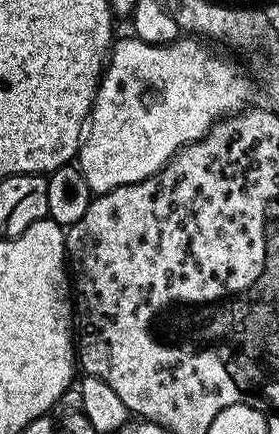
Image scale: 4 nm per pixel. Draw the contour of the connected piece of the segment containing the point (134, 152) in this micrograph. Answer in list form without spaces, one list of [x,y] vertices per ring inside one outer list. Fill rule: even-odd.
[[[127,36],[127,38],[119,37],[111,46],[102,72],[102,79],[98,81],[98,95],[94,98],[94,109],[90,112],[88,125],[85,127],[82,145],[78,148],[78,157],[76,159],[78,170],[84,176],[84,180],[88,180],[88,188],[95,195],[107,194],[121,186],[144,181],[145,178],[152,176],[160,168],[164,168],[164,164],[170,161],[178,151],[204,137],[220,119],[229,118],[232,114],[239,114],[241,110],[247,109],[253,103],[250,102],[254,98],[255,83],[252,78],[252,83],[250,83],[249,76],[236,63],[221,58],[216,51],[209,50],[206,46],[209,45],[197,36],[180,36],[174,42],[169,42],[163,46],[148,44],[139,38]]]

